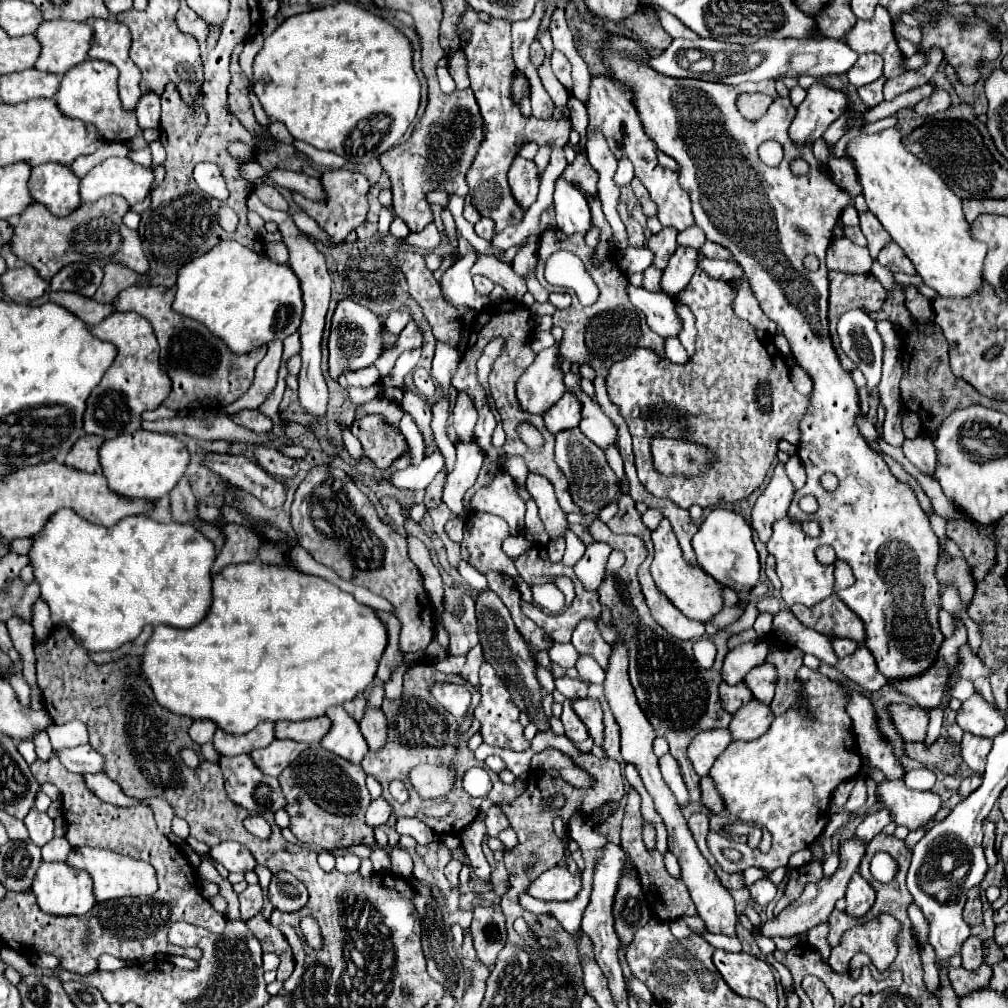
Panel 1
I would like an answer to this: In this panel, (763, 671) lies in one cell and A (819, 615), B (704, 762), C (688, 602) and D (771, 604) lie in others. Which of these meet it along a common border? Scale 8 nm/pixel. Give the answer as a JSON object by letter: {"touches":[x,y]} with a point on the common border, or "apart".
{"A":"apart","B":"apart","C":"apart","D":"apart"}

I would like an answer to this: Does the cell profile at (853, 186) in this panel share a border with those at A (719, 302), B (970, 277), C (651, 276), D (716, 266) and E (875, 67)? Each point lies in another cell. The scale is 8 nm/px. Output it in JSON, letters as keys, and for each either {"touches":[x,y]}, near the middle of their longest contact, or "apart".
{"A":"apart","B":{"touches":[856,172]},"C":"apart","D":"apart","E":"apart"}

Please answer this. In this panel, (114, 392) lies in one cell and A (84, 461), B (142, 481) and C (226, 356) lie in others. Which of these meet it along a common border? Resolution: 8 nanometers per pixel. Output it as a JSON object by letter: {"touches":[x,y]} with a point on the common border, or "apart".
{"A":{"touches":[95,434]},"B":{"touches":[123,433]},"C":{"touches":[158,345]}}

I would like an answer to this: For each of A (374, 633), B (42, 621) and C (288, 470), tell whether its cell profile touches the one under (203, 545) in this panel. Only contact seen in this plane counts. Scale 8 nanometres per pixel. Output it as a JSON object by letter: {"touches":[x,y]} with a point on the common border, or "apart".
{"A":{"touches":[199,621]},"B":{"touches":[49,610]},"C":"apart"}

